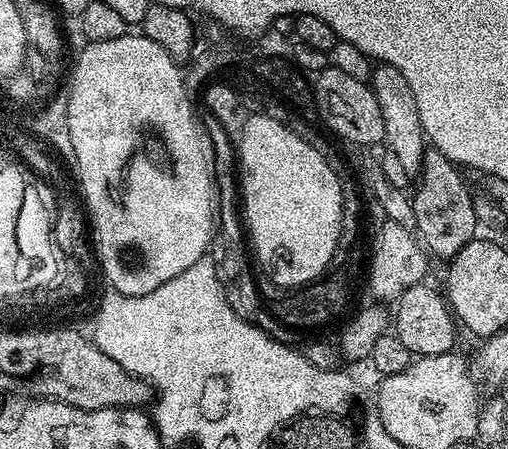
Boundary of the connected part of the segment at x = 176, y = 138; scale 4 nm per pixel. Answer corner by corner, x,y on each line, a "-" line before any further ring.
128,32
116,40
91,42
83,45
78,52
82,62
78,65
78,75
74,86
74,98
71,99
70,126
74,136
75,149
78,150
78,161
73,169
82,166
82,176
76,180
76,186
82,189
82,198
86,201
86,210
90,213
90,226
94,229
94,250
98,253
98,262
102,265
102,274
110,281
110,290
120,292
124,296
144,296
148,292
156,292
160,284
167,283
170,274
178,274
182,266
190,266
198,254
202,254
202,246
206,246
206,238
210,238
210,161
214,157
212,140
207,132
203,119
198,118
194,106
190,103
191,91
186,87
183,71
178,71
179,63
160,44
148,40
141,32

